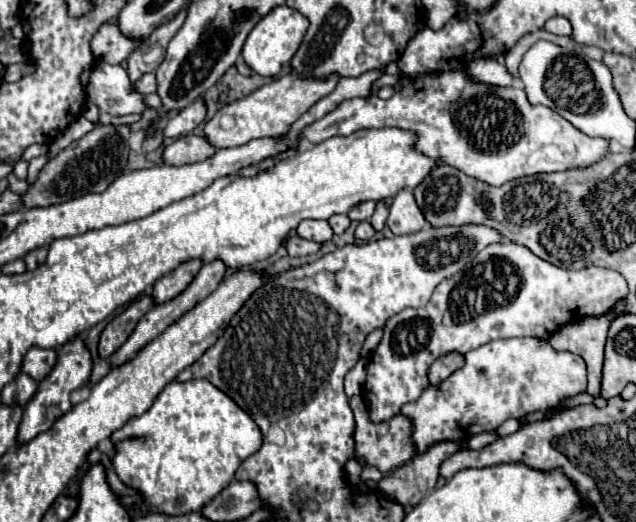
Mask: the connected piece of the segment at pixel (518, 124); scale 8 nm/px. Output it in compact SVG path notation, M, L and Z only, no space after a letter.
M462 70L408 82L388 100L380 100L376 94L366 100L348 100L306 126L298 138L318 144L332 136L350 136L358 130L386 126L414 130L418 134L416 148L422 154L442 158L446 164L490 186L502 186L532 174L588 168L608 154L604 138L590 138L554 110L530 104L524 90L476 84Z

